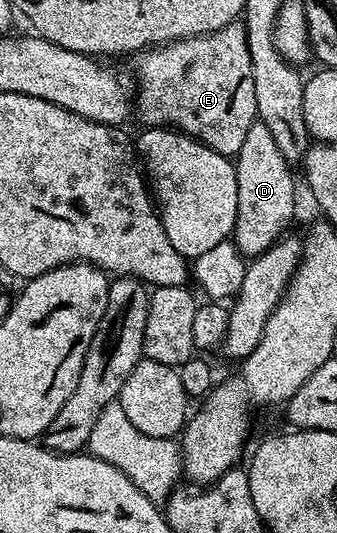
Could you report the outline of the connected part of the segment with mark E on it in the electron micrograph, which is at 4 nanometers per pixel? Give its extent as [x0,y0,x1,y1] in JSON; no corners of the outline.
[134,21,258,156]

